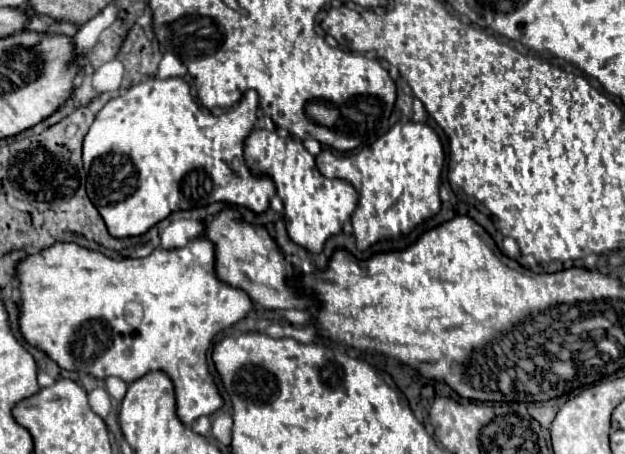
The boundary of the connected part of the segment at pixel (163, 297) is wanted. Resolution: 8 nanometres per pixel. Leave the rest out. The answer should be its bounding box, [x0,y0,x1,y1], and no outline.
[17,236,253,426]

